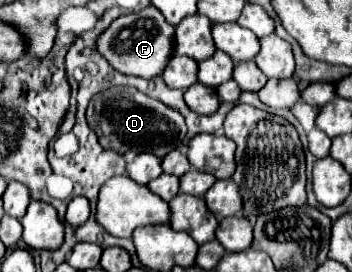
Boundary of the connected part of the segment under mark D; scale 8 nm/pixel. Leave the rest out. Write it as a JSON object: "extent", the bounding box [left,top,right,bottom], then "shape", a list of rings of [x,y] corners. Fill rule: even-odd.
{"extent":[86,86,186,158],"shape":[[[114,86],[104,92],[98,92],[88,104],[86,120],[90,128],[96,132],[100,146],[120,154],[136,150],[164,158],[166,152],[176,150],[186,136],[186,122],[180,116],[180,112],[138,92],[132,86]]]}

